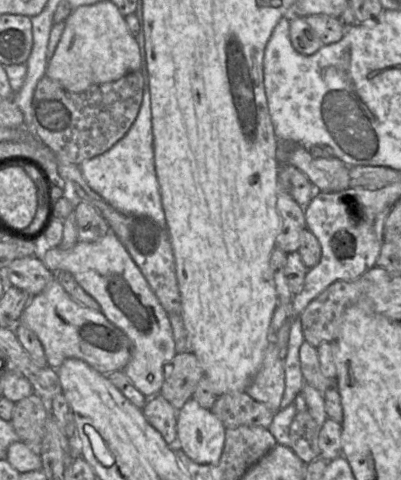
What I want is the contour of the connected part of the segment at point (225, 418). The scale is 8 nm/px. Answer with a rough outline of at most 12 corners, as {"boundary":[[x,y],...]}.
{"boundary":[[244,391],[219,396],[210,411],[226,429],[267,429],[275,412]]}

